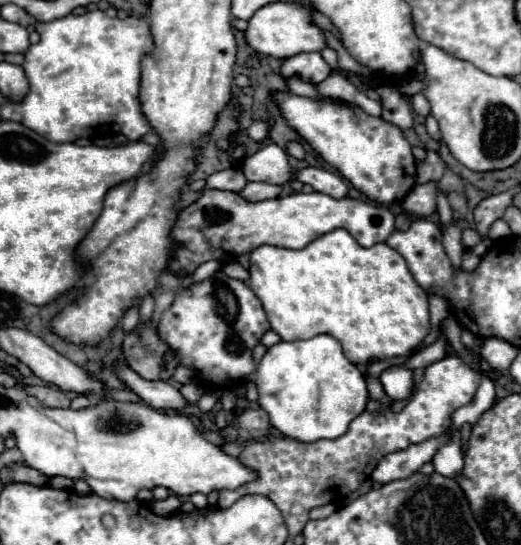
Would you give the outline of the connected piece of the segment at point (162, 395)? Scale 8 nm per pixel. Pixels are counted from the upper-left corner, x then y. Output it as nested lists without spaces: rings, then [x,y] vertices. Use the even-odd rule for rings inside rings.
[[[118,365],[116,373],[118,373],[118,377],[122,377],[122,381],[126,383],[126,387],[130,391],[140,395],[142,401],[148,403],[154,409],[182,411],[184,407],[190,405],[184,399],[184,395],[178,389],[174,389],[170,383],[166,383],[166,381],[146,381],[140,375],[136,375],[132,369],[124,367],[124,365]]]

